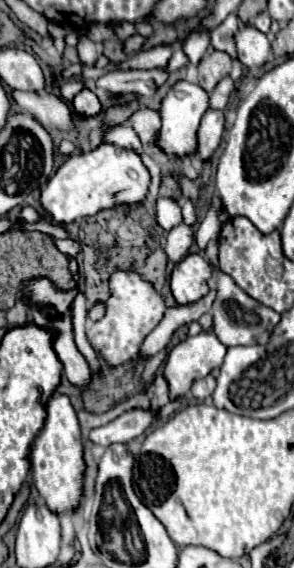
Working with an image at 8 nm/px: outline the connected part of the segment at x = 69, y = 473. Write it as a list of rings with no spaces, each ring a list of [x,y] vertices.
[[[52,395],[46,403],[46,425],[36,435],[30,447],[30,467],[32,467],[32,481],[38,493],[44,497],[46,505],[60,513],[64,509],[78,507],[82,495],[82,443],[80,443],[80,429],[76,423],[76,413],[70,411],[70,399],[66,395]]]

